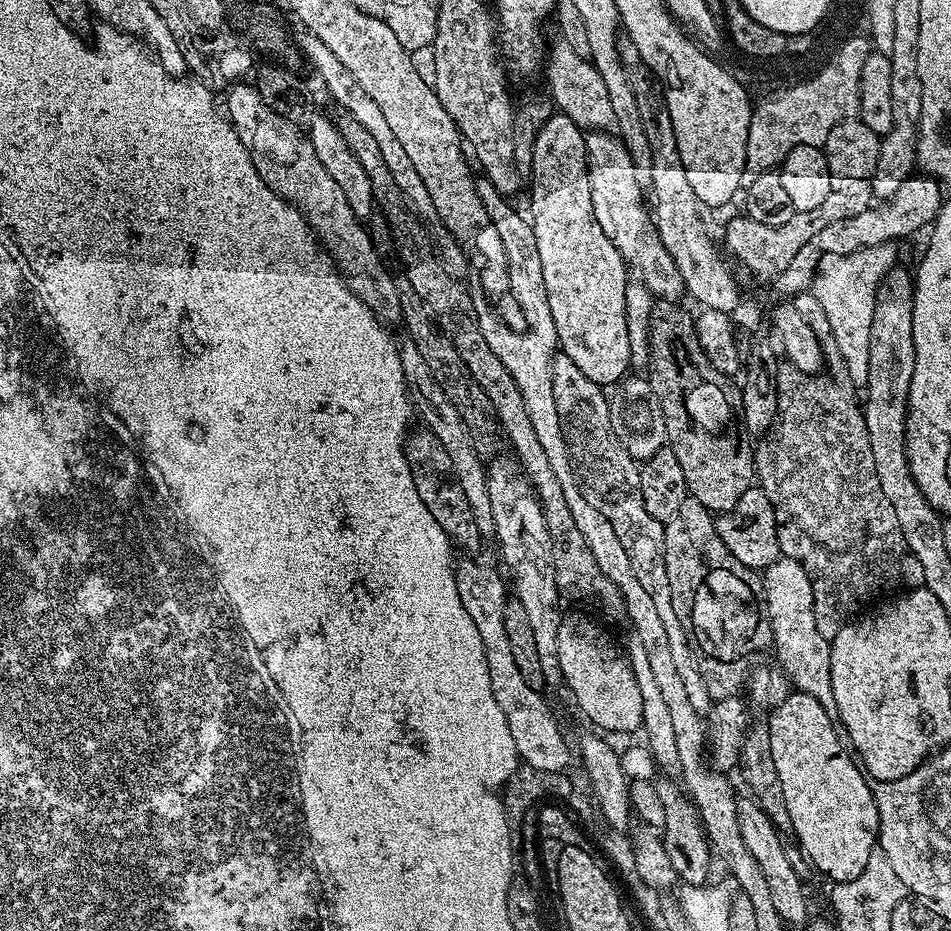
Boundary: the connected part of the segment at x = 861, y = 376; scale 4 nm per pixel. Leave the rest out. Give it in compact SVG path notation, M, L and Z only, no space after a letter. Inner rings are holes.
M891 243L876 245L873 248L858 250L849 256L830 256L819 263L816 277L813 278L810 292L816 296L827 321L834 332L835 341L838 342L836 354L842 358L846 366L846 374L850 374L850 382L857 386L867 385L868 367L870 366L870 322L874 318L876 305L876 292L884 281L884 275L892 271L897 263L896 252Z

